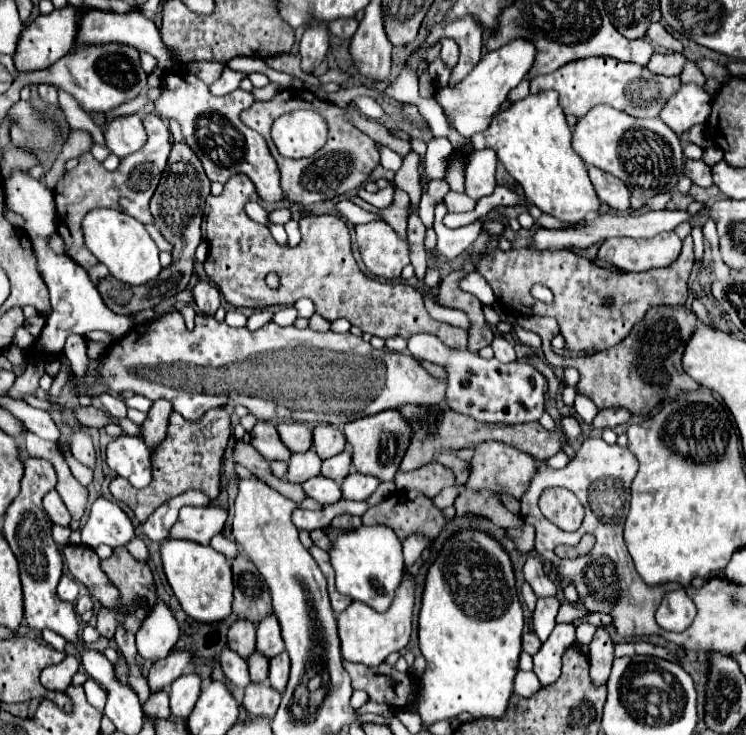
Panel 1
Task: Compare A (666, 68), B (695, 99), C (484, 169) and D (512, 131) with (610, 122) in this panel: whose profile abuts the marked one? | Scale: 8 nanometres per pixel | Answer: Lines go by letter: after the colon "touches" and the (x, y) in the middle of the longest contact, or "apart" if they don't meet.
A: apart
B: touches (669, 127)
C: apart
D: touches (575, 150)

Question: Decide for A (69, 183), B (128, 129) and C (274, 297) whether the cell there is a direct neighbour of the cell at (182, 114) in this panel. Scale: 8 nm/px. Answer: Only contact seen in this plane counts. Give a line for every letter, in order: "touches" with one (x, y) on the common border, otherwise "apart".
A: touches (160, 116)
B: apart
C: touches (249, 180)

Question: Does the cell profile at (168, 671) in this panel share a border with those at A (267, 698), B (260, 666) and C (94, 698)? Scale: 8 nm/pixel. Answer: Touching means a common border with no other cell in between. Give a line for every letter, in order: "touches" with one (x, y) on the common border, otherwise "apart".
A: apart
B: apart
C: apart

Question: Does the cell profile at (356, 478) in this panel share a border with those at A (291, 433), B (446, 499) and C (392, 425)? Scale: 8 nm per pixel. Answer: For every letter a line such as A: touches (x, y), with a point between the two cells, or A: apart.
A: apart
B: apart
C: touches (367, 474)

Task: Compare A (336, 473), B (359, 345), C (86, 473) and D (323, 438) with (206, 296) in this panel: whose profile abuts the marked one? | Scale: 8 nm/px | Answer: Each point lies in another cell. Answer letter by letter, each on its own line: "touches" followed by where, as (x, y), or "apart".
A: apart
B: touches (205, 314)
C: apart
D: apart

